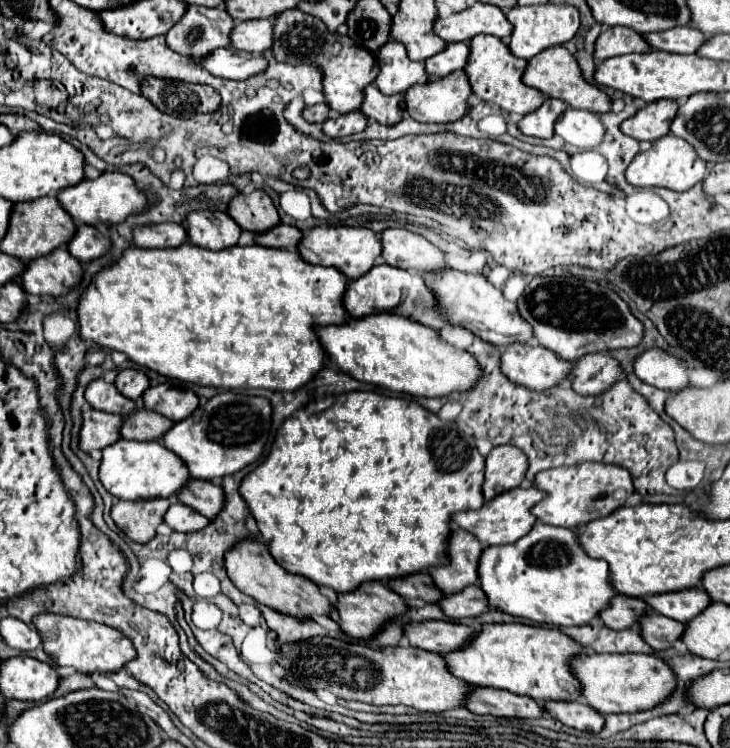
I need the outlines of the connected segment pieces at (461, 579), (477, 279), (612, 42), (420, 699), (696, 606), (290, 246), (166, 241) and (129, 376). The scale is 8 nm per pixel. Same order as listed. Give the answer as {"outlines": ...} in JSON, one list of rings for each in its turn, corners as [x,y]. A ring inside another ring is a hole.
{"outlines":[[[[454,527],[450,537],[450,565],[432,567],[430,575],[444,593],[458,593],[478,583],[478,561],[486,547],[468,531]]],[[[448,269],[442,273],[430,273],[424,275],[428,287],[438,295],[442,307],[446,309],[446,319],[450,319],[452,325],[462,325],[474,335],[482,337],[484,341],[506,347],[518,341],[532,341],[534,331],[528,321],[522,319],[518,313],[516,303],[508,301],[500,289],[496,289],[486,277],[482,275],[472,275],[472,273],[462,273],[456,269]]],[[[608,27],[596,39],[594,59],[604,61],[608,57],[626,53],[644,53],[644,51],[650,51],[650,45],[642,39],[642,35],[626,27]]],[[[312,637],[280,649],[280,665],[286,667],[286,679],[298,687],[326,689],[342,699],[364,701],[372,705],[408,705],[418,711],[442,713],[464,707],[464,699],[474,685],[454,677],[440,653],[424,651],[412,645],[374,651],[360,643],[346,643],[332,637]]],[[[704,587],[652,595],[652,597],[644,597],[644,601],[648,605],[652,605],[654,611],[658,611],[670,619],[684,621],[684,623],[692,621],[692,617],[700,615],[712,603],[712,599]]],[[[276,225],[268,233],[256,235],[256,243],[264,247],[274,247],[274,249],[286,249],[286,251],[296,251],[298,243],[302,239],[302,231],[292,225]]],[[[144,225],[134,229],[134,245],[140,249],[172,249],[188,239],[182,225]]],[[[122,369],[114,385],[128,399],[140,399],[146,387],[150,387],[150,379],[142,369]]]]}

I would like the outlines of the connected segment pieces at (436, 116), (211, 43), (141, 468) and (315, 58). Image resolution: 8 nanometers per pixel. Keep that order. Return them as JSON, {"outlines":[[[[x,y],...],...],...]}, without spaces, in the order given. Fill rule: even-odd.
{"outlines":[[[[450,73],[442,79],[428,79],[426,85],[412,85],[406,97],[406,111],[416,121],[450,123],[466,115],[468,95],[472,93],[466,73]]],[[[188,5],[182,19],[166,33],[166,43],[172,51],[186,55],[186,57],[204,57],[210,51],[218,47],[230,45],[230,31],[234,27],[234,19],[226,13],[226,9],[220,7],[200,7],[200,5]]],[[[118,439],[114,445],[102,451],[100,481],[102,485],[122,501],[140,501],[154,497],[178,497],[178,489],[186,487],[190,473],[176,453],[170,453],[160,441],[126,441]]],[[[288,9],[286,13],[278,13],[274,19],[274,45],[272,55],[276,61],[290,65],[314,65],[322,73],[324,85],[324,101],[332,111],[348,113],[360,107],[362,89],[374,81],[376,59],[370,51],[354,45],[350,37],[340,33],[330,33],[318,17],[302,13],[300,9]]]]}

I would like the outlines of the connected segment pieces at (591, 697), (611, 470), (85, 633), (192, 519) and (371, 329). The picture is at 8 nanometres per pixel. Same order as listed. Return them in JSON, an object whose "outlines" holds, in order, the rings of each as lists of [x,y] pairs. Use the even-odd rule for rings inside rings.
{"outlines":[[[[626,653],[626,655],[582,655],[572,661],[572,671],[582,685],[582,695],[590,707],[608,713],[646,711],[666,701],[676,691],[676,673],[656,655]]],[[[582,463],[574,467],[546,469],[536,475],[534,483],[538,489],[548,493],[548,497],[542,499],[532,509],[538,521],[570,529],[578,529],[580,525],[586,525],[594,519],[614,513],[616,509],[624,507],[626,499],[634,493],[632,475],[624,467],[602,465],[602,463]]],[[[42,613],[34,617],[34,627],[42,637],[44,651],[52,657],[54,663],[62,667],[74,667],[80,673],[114,673],[136,657],[132,641],[124,633],[116,631],[114,627],[106,627],[102,623],[74,619],[66,615]]],[[[172,501],[170,509],[166,511],[166,523],[180,533],[190,533],[190,531],[200,531],[204,529],[210,519],[200,515],[198,511],[190,509],[188,505],[182,505],[180,501]]],[[[380,313],[374,317],[348,319],[344,325],[328,325],[318,329],[318,337],[322,347],[326,349],[332,363],[338,363],[340,369],[354,379],[396,391],[412,397],[448,397],[452,391],[470,391],[474,383],[482,379],[482,367],[468,351],[456,349],[448,341],[444,341],[434,329],[414,323],[412,319],[398,317],[396,313]]]]}

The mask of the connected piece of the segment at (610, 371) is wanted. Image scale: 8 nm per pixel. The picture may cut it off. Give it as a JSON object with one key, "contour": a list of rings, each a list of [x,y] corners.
{"contour":[[[594,353],[578,359],[572,369],[572,389],[580,395],[606,393],[614,381],[624,379],[626,373],[622,365],[606,353]]]}

